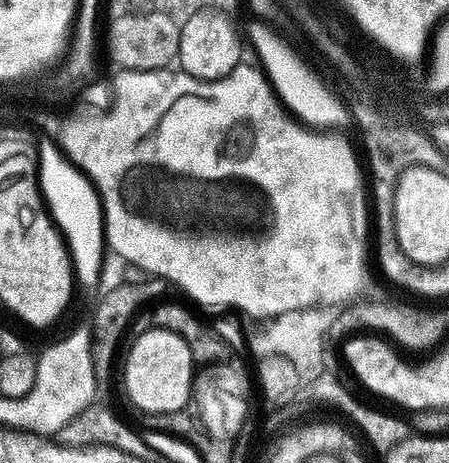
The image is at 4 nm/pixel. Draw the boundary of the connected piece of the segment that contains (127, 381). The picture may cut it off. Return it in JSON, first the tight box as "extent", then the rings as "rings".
{"extent":[123,326,192,415],"rings":[[[157,326],[150,330],[141,332],[127,351],[127,360],[123,363],[123,387],[132,405],[139,411],[148,411],[151,415],[182,412],[192,400],[191,350],[184,339],[177,337],[177,333],[169,333]]]}

